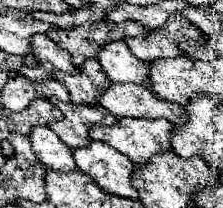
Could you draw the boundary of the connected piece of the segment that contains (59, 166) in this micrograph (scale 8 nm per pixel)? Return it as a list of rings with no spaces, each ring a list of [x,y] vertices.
[[[36,126],[36,130],[32,130],[28,138],[32,142],[34,154],[44,166],[62,172],[76,170],[76,162],[72,158],[70,148],[48,126]]]

